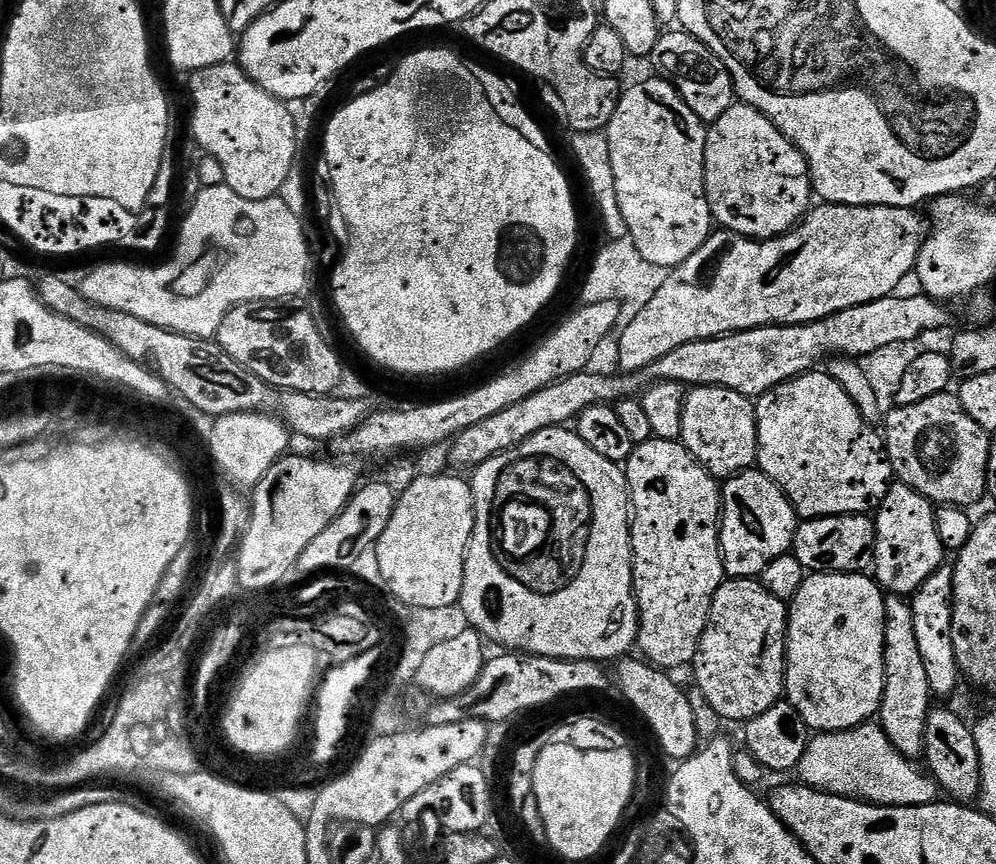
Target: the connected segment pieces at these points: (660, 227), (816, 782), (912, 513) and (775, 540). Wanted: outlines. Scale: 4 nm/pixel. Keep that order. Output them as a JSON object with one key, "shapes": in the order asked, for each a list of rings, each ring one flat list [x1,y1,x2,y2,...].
{"shapes":[[[644,80,641,84,636,84,632,89,623,93,621,102,616,107,616,113,612,115,612,121,609,122,606,129,606,139,609,145,609,151,612,154,612,168,616,175,616,195,620,202,620,213,624,215,624,224,627,230,634,230,641,237,639,242,645,244,648,248,653,261,662,265,675,266,686,262,690,254,694,254,708,241,709,236,714,231,714,205,706,195,706,185,704,182,704,159,708,149,709,125,700,121,700,116,680,97,680,92,671,84,673,81,668,80]],[[869,722,836,731,840,732,813,735,806,753,797,765,796,772,800,774,799,779,808,787,838,793,840,796,855,796,872,804,924,805,937,801,938,790,940,791,939,781,933,775,922,774,913,765,914,762,897,748,892,736,879,723]],[[893,483,883,500,879,501,880,516,875,517,876,521,876,547,874,556,877,556,906,587,911,590,919,589,920,585,925,584,938,569,945,567,944,552,946,545,939,530,937,520,937,505,932,505,932,500,924,492,919,492,916,488,911,488,908,484]],[[744,470,735,477,732,488,736,491,736,504,740,507,740,528,744,531,744,541,740,548,748,552,748,556,754,563,767,566,774,558,785,555,796,536,796,508,792,505,790,497,784,493,784,488,772,476,757,470]]]}

